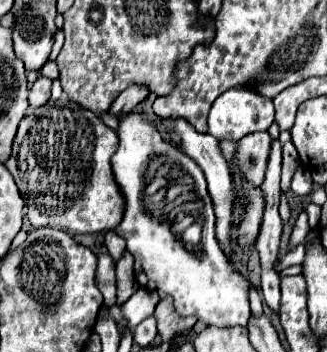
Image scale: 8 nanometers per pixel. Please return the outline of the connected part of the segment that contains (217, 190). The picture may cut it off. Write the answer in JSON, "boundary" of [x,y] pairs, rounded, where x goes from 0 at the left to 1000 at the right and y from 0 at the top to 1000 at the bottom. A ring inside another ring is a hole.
{"boundary":[[[535,338],[535,344],[492,344],[505,355],[505,366],[529,361],[547,389],[560,395],[560,429],[590,446],[596,463],[609,463],[609,474],[621,480],[627,491],[627,509],[633,509],[633,531],[639,531],[639,554],[651,565],[651,588],[657,588],[657,668],[664,668],[664,685],[682,707],[682,719],[694,724],[694,736],[706,736],[713,724],[713,707],[706,707],[706,639],[713,639],[713,577],[719,577],[719,548],[713,548],[713,531],[706,531],[706,497],[700,497],[700,469],[694,469],[694,452],[682,446],[676,423],[670,423],[670,401],[657,389],[645,389],[639,378],[602,378],[572,344],[560,338]]]}

